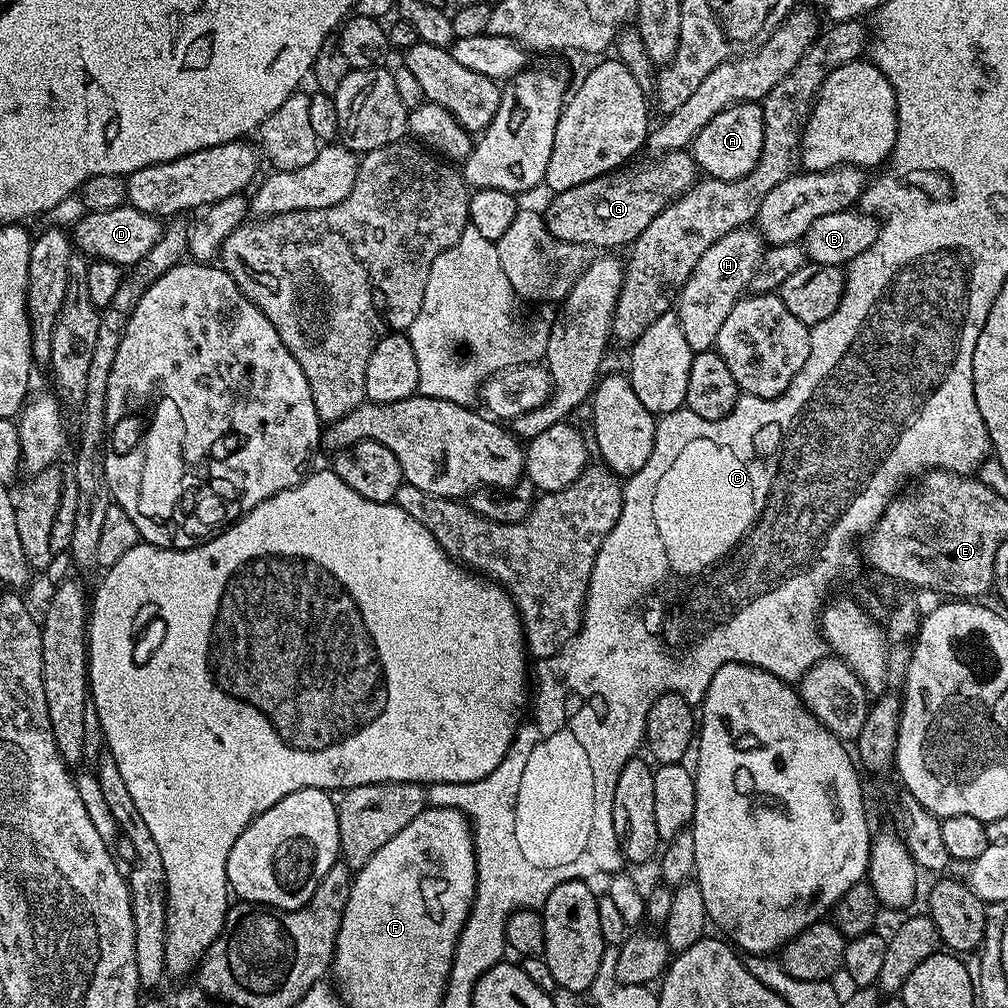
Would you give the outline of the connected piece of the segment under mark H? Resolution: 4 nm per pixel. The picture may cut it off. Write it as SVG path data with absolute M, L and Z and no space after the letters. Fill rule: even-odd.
M745 226L730 230L699 258L688 281L679 291L678 303L674 308L682 335L693 354L715 349L722 322L726 321L730 310L749 291L756 268L764 257L765 247L766 241L759 231L755 227Z

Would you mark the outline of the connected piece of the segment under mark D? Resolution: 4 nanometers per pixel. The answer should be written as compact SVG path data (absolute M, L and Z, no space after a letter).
M131 206L102 210L101 212L85 211L81 220L71 229L70 236L75 247L85 257L114 262L121 266L134 266L160 241L162 224L157 217L142 214L142 210Z

